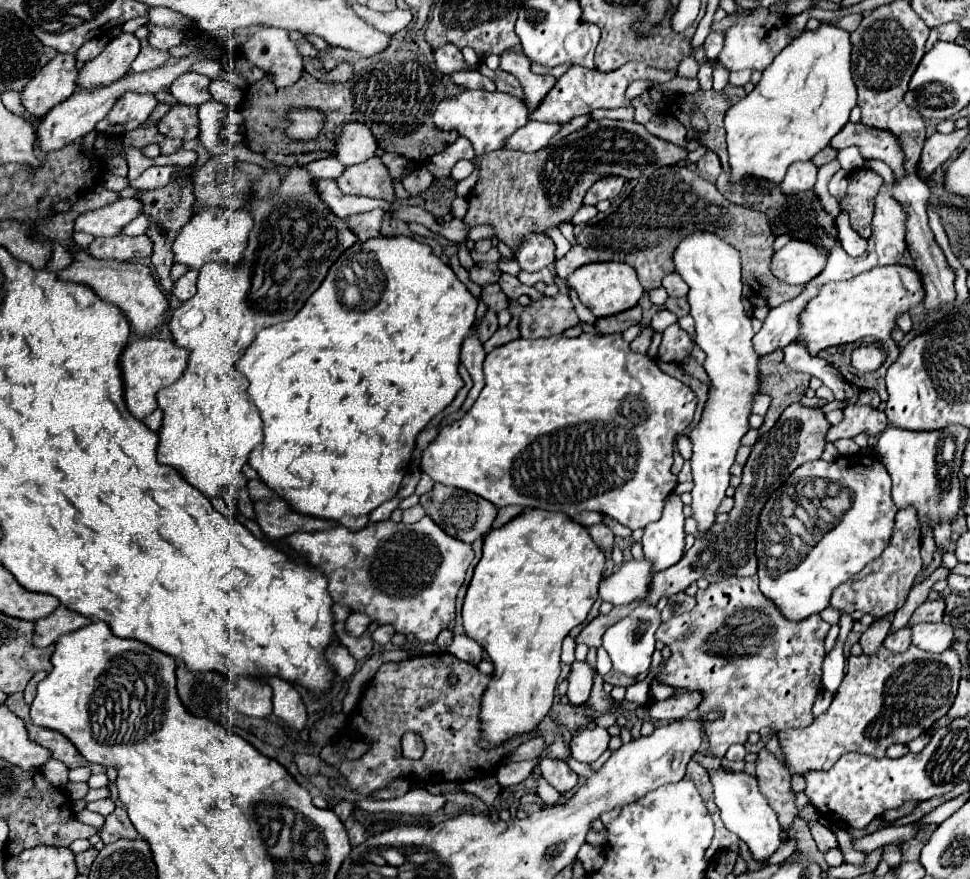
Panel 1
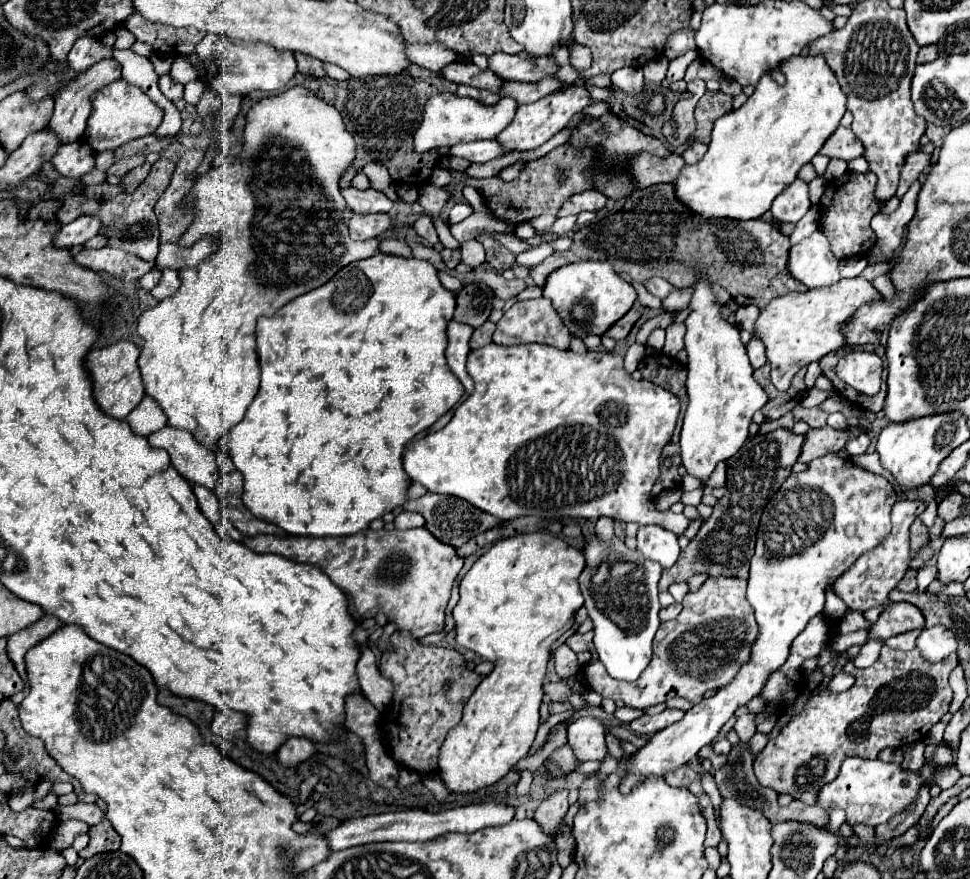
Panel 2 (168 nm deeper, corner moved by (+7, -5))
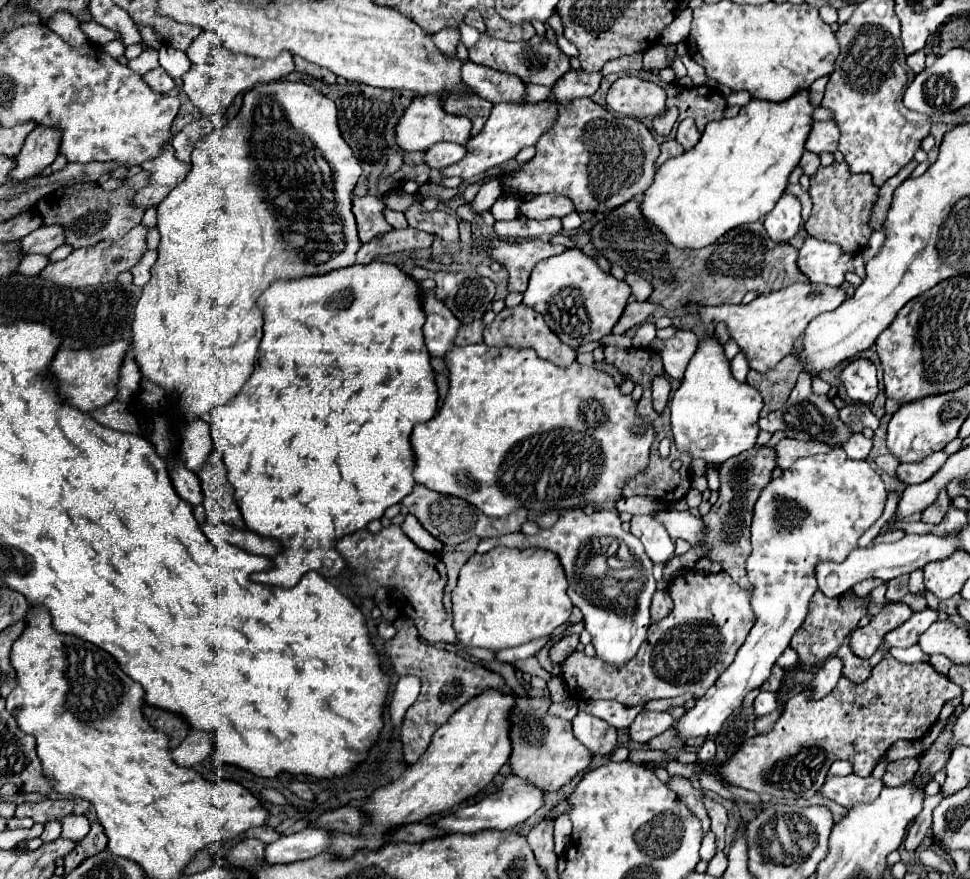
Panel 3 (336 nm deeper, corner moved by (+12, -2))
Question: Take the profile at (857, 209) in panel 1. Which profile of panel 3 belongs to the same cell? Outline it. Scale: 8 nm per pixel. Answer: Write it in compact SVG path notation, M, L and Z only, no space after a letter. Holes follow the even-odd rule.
M834 162L832 166L820 166L816 174L810 176L810 198L814 202L812 216L806 222L806 232L824 242L840 244L846 254L862 252L870 240L868 214L876 202L878 188L872 182L870 174L850 174L846 162Z

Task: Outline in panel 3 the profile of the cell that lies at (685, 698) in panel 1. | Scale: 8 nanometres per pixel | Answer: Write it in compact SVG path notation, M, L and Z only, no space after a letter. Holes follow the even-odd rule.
M644 710L644 712L638 714L638 718L630 726L630 740L646 744L654 736L662 734L664 730L668 730L672 724L674 724L674 720L672 720L672 716L668 712Z

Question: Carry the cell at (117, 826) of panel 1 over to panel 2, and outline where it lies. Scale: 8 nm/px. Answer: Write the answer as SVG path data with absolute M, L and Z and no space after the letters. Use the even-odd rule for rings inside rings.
M107 819L93 825L89 829L89 837L91 837L89 845L83 851L79 851L79 857L83 859L97 855L97 853L105 853L105 851L117 851L121 847L121 837Z

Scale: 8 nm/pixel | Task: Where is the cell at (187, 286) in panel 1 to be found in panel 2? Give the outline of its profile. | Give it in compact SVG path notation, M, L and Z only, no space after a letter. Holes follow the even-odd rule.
M163 269L163 277L159 281L159 285L151 291L151 295L157 299L157 301L163 301L167 297L173 297L181 287L181 277L179 277L179 271L173 271L173 269Z

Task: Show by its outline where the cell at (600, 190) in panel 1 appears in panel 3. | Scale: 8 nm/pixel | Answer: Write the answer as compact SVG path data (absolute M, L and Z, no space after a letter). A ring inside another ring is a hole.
M540 194L530 200L520 202L520 214L530 220L546 220L546 218L564 218L572 212L572 202L560 194Z

